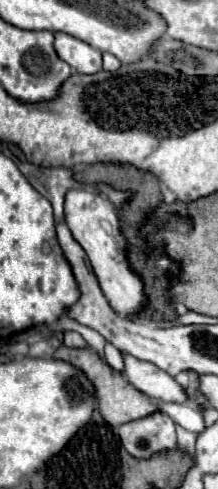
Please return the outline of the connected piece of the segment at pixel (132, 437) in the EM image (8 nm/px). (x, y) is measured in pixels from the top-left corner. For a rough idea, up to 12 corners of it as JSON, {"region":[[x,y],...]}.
{"region":[[163,411],[121,425],[123,447],[139,459],[177,447]]}

